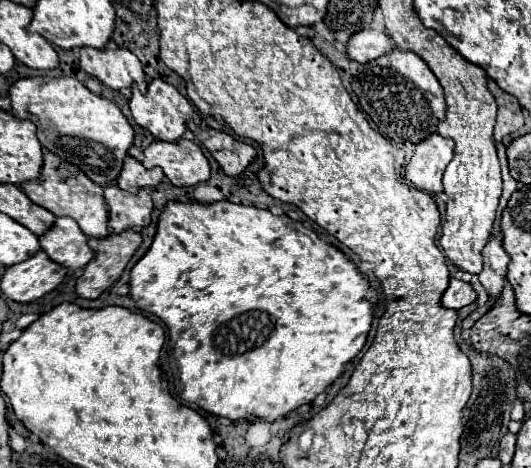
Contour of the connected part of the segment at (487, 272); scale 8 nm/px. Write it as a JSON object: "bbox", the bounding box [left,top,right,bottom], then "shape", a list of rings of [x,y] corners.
{"bbox":[478,235,510,297],"shape":[[[490,235],[488,243],[482,249],[482,271],[478,275],[484,289],[498,297],[506,279],[506,267],[510,263],[508,253],[502,247],[502,235]]]}

